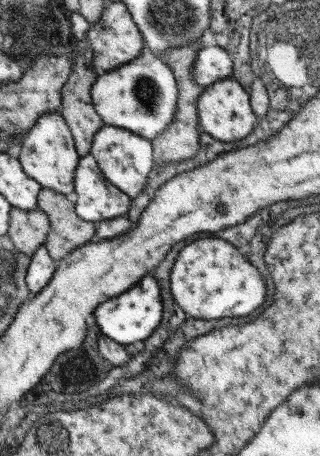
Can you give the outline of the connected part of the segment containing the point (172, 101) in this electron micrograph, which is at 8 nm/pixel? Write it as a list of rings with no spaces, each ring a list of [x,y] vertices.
[[[145,46],[130,62],[98,76],[91,88],[91,97],[95,111],[106,125],[152,140],[176,118],[178,82],[170,66]]]

